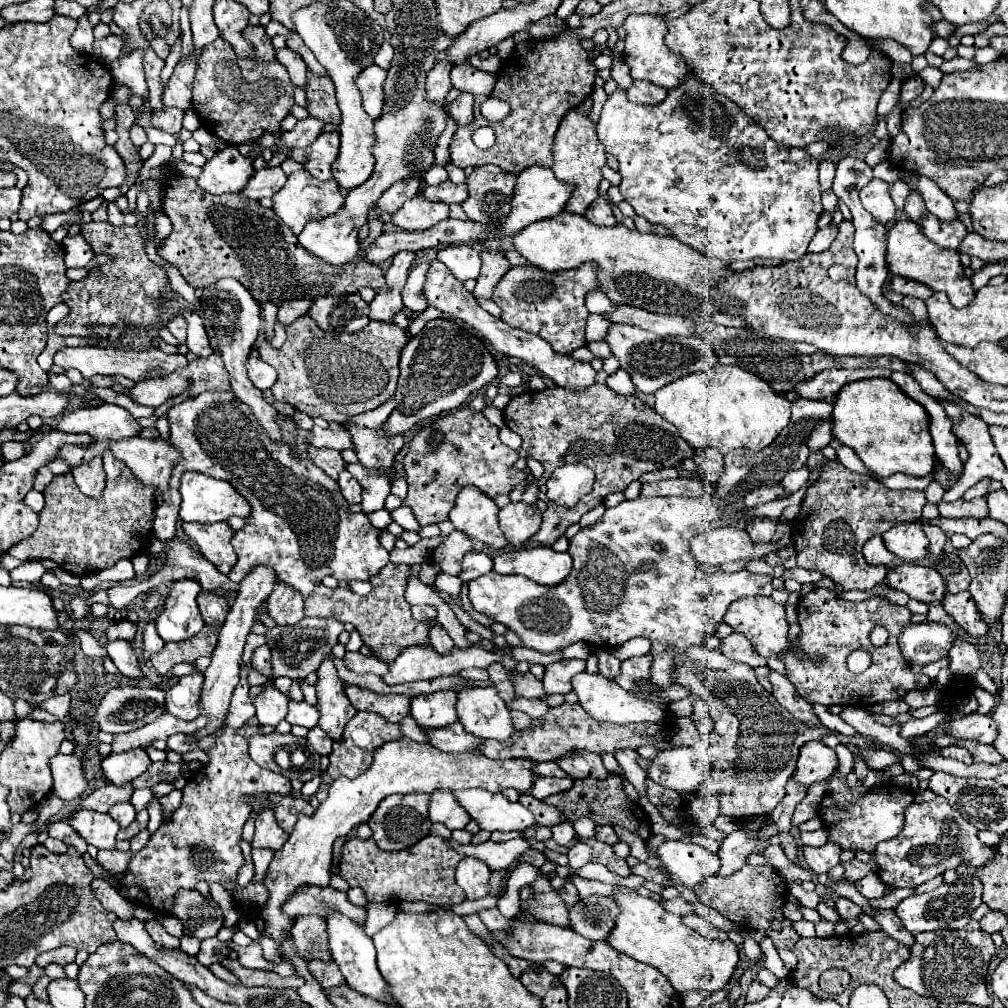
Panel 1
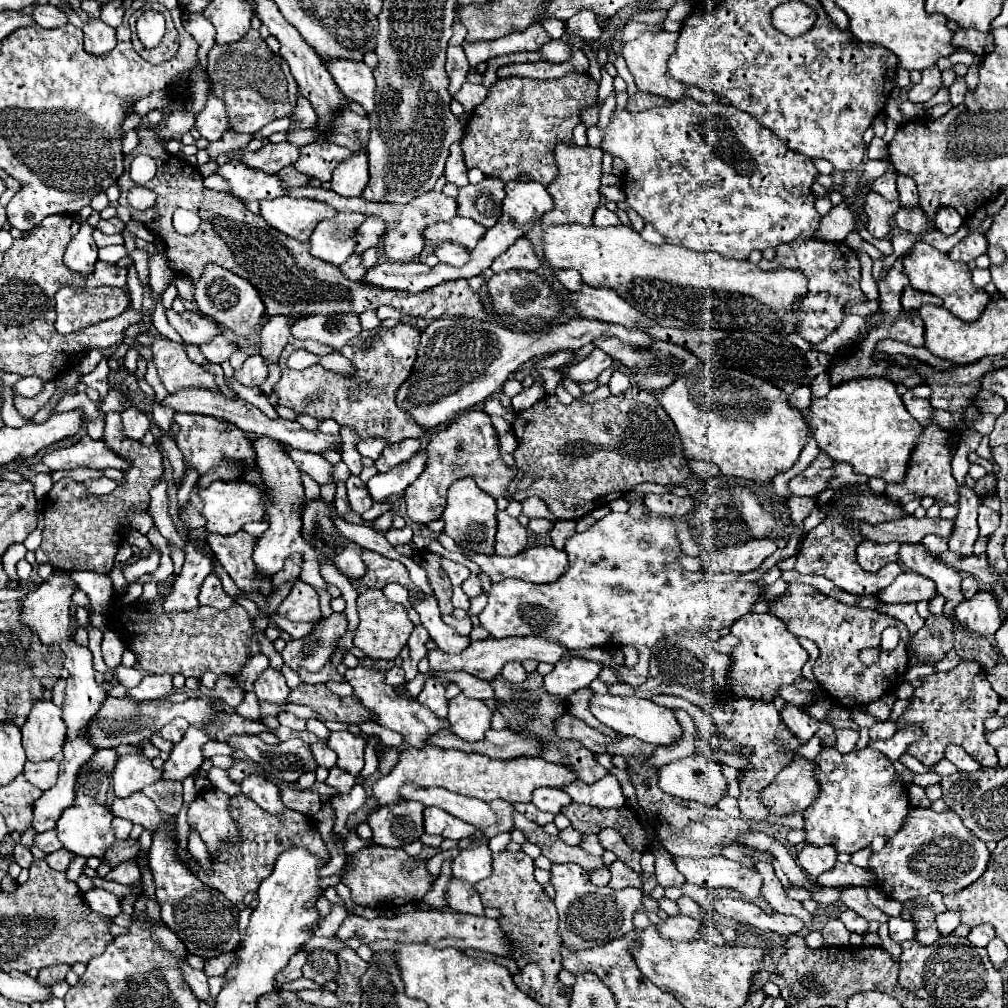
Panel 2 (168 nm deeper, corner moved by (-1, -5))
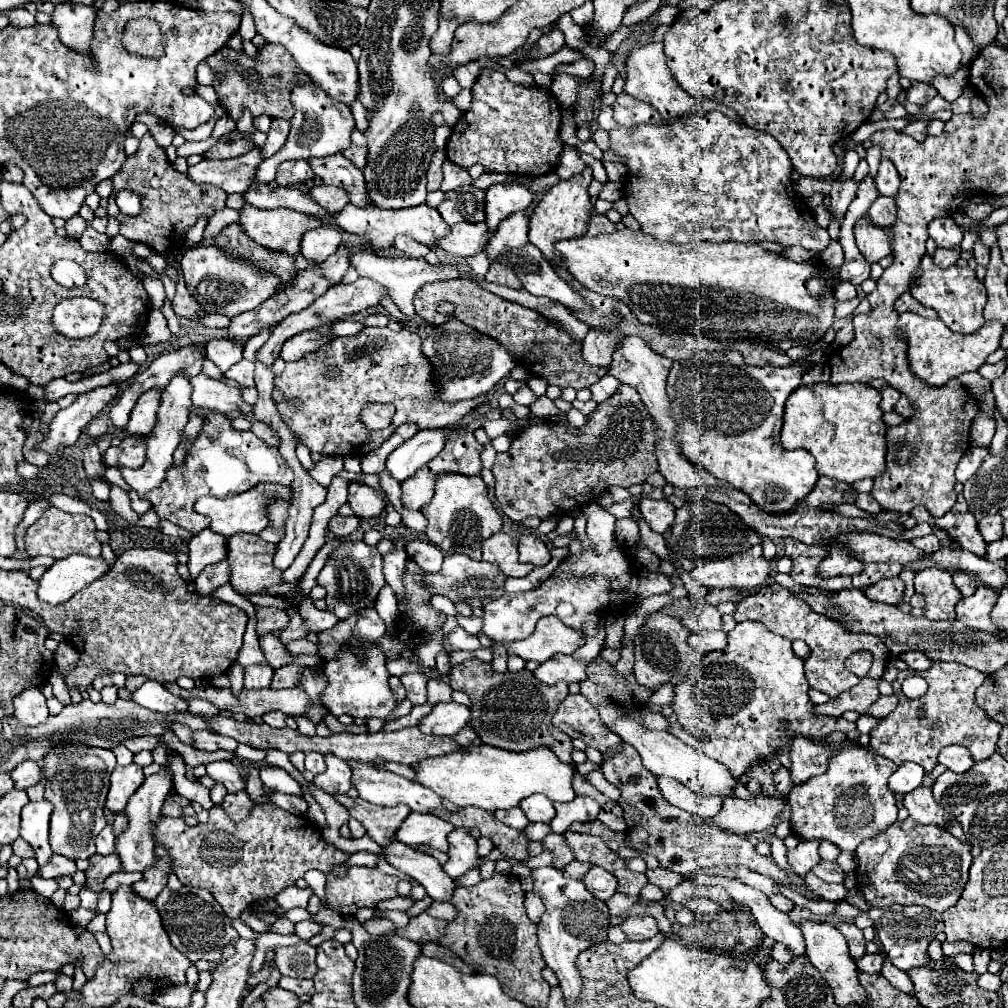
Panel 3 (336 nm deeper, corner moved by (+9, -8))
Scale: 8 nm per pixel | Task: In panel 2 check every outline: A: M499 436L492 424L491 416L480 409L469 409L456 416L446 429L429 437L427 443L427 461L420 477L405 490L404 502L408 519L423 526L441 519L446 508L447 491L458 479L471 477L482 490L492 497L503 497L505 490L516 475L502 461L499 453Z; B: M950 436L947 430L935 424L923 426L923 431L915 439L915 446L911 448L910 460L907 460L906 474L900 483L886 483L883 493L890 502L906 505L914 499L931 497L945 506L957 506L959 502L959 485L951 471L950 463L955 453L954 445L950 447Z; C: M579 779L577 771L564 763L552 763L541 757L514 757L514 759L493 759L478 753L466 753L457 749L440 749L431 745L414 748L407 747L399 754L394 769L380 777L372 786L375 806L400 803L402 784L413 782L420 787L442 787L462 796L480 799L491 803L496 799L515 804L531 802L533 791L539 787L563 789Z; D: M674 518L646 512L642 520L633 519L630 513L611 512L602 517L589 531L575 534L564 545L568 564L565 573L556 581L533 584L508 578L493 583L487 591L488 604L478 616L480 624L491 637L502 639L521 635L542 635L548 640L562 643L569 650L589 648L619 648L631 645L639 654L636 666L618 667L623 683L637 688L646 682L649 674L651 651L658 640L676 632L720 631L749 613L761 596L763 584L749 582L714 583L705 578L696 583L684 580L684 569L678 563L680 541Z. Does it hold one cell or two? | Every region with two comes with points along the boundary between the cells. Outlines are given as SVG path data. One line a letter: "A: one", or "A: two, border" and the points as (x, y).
A: one
B: one
C: one
D: one

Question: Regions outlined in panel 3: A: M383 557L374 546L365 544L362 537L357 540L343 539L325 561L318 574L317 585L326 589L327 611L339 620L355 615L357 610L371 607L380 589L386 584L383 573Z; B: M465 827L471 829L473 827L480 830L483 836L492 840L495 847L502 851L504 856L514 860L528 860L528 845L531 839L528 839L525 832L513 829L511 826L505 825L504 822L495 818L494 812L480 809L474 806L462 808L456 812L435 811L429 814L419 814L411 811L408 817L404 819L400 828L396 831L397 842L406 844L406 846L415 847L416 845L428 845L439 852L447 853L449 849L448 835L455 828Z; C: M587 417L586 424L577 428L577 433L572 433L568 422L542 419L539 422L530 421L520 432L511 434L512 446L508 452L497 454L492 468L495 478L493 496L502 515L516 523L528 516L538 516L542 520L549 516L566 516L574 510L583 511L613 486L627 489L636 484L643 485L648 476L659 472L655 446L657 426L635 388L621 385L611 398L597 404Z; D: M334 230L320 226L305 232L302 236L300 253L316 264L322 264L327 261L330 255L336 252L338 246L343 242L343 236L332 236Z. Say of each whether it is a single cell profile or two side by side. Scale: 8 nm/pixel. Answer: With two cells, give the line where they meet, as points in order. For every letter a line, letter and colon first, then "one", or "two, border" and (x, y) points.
A: one
B: two, border (433, 813), (449, 821), (455, 827)
C: one
D: one

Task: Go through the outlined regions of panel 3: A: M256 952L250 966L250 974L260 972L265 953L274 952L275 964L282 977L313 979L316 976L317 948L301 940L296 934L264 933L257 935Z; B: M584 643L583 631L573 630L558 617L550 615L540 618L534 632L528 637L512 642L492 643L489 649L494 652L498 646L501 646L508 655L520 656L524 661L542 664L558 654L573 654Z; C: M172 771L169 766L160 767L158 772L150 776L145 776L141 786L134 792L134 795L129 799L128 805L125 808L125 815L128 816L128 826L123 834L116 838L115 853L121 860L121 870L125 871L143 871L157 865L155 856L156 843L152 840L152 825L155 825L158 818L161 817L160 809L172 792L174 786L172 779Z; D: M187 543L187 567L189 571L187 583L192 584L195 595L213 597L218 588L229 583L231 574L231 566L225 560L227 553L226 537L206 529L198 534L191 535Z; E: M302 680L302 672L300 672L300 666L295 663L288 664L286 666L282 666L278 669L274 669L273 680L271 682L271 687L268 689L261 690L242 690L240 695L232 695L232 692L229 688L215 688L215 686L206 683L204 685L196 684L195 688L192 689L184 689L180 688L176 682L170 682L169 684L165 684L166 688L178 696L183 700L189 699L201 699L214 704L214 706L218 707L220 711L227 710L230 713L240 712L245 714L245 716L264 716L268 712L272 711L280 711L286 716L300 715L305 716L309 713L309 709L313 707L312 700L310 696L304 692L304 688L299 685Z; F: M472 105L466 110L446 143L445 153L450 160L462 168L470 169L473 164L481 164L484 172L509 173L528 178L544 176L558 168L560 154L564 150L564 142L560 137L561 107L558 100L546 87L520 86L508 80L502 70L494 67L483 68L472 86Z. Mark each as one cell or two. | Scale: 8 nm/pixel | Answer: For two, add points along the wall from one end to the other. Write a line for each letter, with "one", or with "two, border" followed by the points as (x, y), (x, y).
A: two, border (303, 941), (296, 945), (277, 947), (274, 952)
B: one
C: one
D: two, border (224, 559), (208, 565), (192, 583)
E: two, border (298, 685), (285, 688), (271, 687)
F: one

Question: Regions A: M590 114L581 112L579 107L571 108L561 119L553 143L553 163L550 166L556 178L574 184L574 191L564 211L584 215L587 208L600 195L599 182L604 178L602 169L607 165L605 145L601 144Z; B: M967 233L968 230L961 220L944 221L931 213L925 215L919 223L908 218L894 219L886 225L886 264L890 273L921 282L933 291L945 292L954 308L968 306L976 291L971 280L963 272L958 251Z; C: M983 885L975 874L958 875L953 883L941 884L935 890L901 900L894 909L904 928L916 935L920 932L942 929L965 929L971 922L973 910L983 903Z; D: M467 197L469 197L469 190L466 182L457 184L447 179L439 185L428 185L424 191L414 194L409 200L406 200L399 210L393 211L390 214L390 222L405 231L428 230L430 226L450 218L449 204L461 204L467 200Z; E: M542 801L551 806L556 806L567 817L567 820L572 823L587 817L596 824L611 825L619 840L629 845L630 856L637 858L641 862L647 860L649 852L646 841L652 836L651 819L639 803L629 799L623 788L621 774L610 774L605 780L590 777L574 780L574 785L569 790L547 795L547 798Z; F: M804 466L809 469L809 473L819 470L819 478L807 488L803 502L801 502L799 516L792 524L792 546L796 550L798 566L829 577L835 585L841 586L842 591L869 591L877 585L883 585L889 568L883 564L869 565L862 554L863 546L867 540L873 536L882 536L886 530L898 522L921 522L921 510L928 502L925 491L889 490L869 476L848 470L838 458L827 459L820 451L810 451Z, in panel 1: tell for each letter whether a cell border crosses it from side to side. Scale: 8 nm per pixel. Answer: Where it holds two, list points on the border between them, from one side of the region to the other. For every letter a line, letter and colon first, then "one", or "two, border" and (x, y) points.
A: one
B: two, border (918, 224), (931, 240), (942, 247), (957, 250)
C: one
D: two, border (422, 192), (428, 199), (443, 201), (447, 205)
E: two, border (612, 826), (621, 825), (634, 831), (645, 841)
F: one

